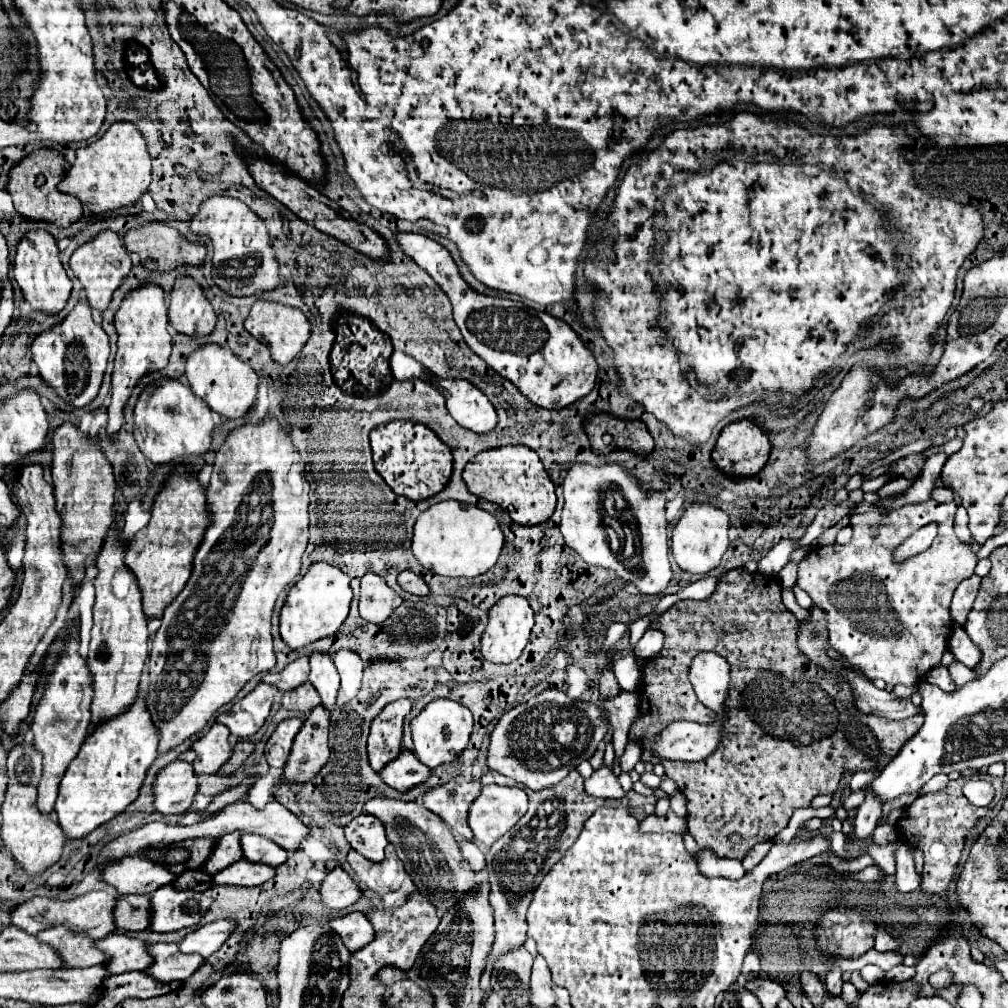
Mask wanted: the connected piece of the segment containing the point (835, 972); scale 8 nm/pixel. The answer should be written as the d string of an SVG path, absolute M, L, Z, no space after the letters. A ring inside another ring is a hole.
M833 968L833 970L827 972L827 976L825 976L825 988L827 988L829 994L841 994L841 984L843 984L841 974L843 974L841 968Z

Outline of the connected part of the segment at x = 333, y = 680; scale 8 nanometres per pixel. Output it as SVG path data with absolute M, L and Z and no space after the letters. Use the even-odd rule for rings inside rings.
M315 652L309 658L309 662L311 662L309 682L317 688L321 700L323 700L323 708L333 712L335 710L335 698L337 698L337 692L339 692L337 668L327 654L319 654L319 652Z

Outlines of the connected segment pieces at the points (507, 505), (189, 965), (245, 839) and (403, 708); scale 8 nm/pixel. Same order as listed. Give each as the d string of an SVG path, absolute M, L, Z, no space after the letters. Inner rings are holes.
M501 446L477 454L467 462L463 470L467 490L479 498L485 498L511 516L513 522L523 526L541 524L551 518L555 510L555 488L545 472L539 456L529 446Z
M147 944L147 952L151 954L153 962L143 970L143 974L165 984L185 980L205 960L203 956L181 954L177 944Z
M255 834L241 836L241 850L243 850L245 860L257 862L257 864L267 864L273 868L287 860L287 852L283 848L279 848L275 842L267 840L263 836L255 836Z
M395 700L387 704L381 714L371 722L371 732L367 740L369 764L379 772L389 760L395 758L395 752L401 748L403 720L411 712L411 700Z

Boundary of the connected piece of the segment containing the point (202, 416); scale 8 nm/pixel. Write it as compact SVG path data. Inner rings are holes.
M161 378L155 390L143 390L135 410L135 440L141 452L153 464L179 464L193 454L209 450L211 432L215 428L211 408L193 394L189 384L175 378Z

